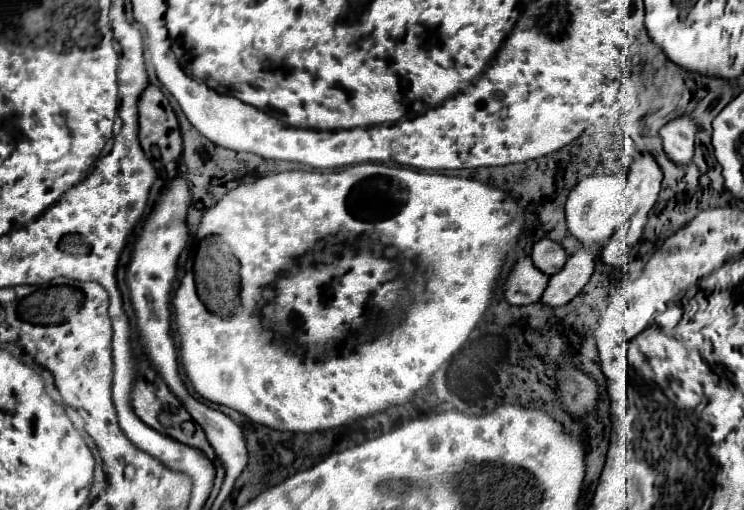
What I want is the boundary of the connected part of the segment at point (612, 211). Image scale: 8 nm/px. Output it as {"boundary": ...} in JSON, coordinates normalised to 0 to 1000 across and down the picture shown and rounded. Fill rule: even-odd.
{"boundary":[[[792,345],[781,353],[767,373],[759,400],[765,459],[770,459],[784,478],[808,478],[819,471],[829,451],[829,416],[835,416],[835,400],[837,400],[837,369],[840,369],[840,349],[835,345]],[[824,400],[829,400],[829,408],[824,408]]]}

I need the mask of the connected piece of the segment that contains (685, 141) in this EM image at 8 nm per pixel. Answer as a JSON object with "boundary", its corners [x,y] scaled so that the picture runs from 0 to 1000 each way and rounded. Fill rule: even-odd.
{"boundary":[[[915,227],[888,251],[886,267],[891,275],[891,294],[905,322],[918,329],[929,322],[934,259],[937,259],[934,239],[923,227]]]}

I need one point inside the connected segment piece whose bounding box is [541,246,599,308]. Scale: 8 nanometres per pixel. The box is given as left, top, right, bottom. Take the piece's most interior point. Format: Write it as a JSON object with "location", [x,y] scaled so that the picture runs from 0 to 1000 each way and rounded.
{"location":[757,563]}

